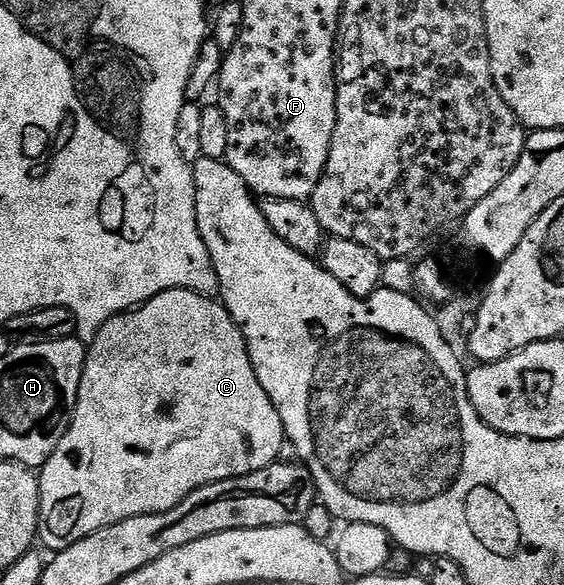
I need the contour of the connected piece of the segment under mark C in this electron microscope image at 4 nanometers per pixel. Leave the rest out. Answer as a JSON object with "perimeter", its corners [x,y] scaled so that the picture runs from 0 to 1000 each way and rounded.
{"perimeter":[[[326,492],[293,496],[278,503],[248,526],[218,533],[176,559],[160,583],[154,598],[154,617],[140,655],[140,679],[133,706],[126,716],[115,749],[108,749],[108,762],[94,769],[87,790],[80,790],[69,807],[73,831],[73,872],[69,874],[67,928],[78,938],[90,937],[92,945],[129,933],[129,926],[144,926],[158,913],[179,906],[186,899],[200,899],[207,892],[222,892],[222,885],[243,885],[250,879],[278,879],[293,872],[307,872],[328,850],[342,844],[356,831],[371,831],[378,824],[392,824],[406,817],[420,817],[434,810],[449,810],[496,785],[495,771],[505,766],[505,740],[498,708],[484,694],[477,674],[456,653],[456,639],[449,632],[449,619],[441,612],[441,598],[420,550],[406,537],[406,530],[387,511],[358,506]]]}

